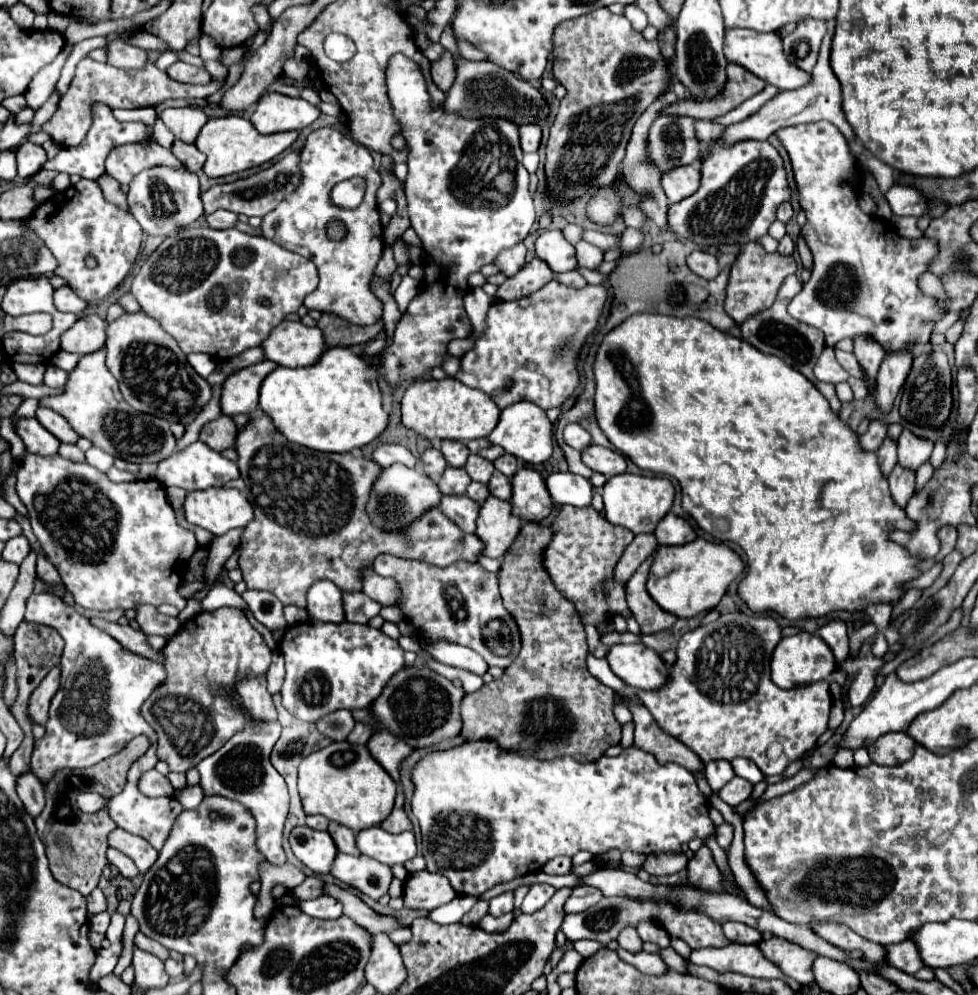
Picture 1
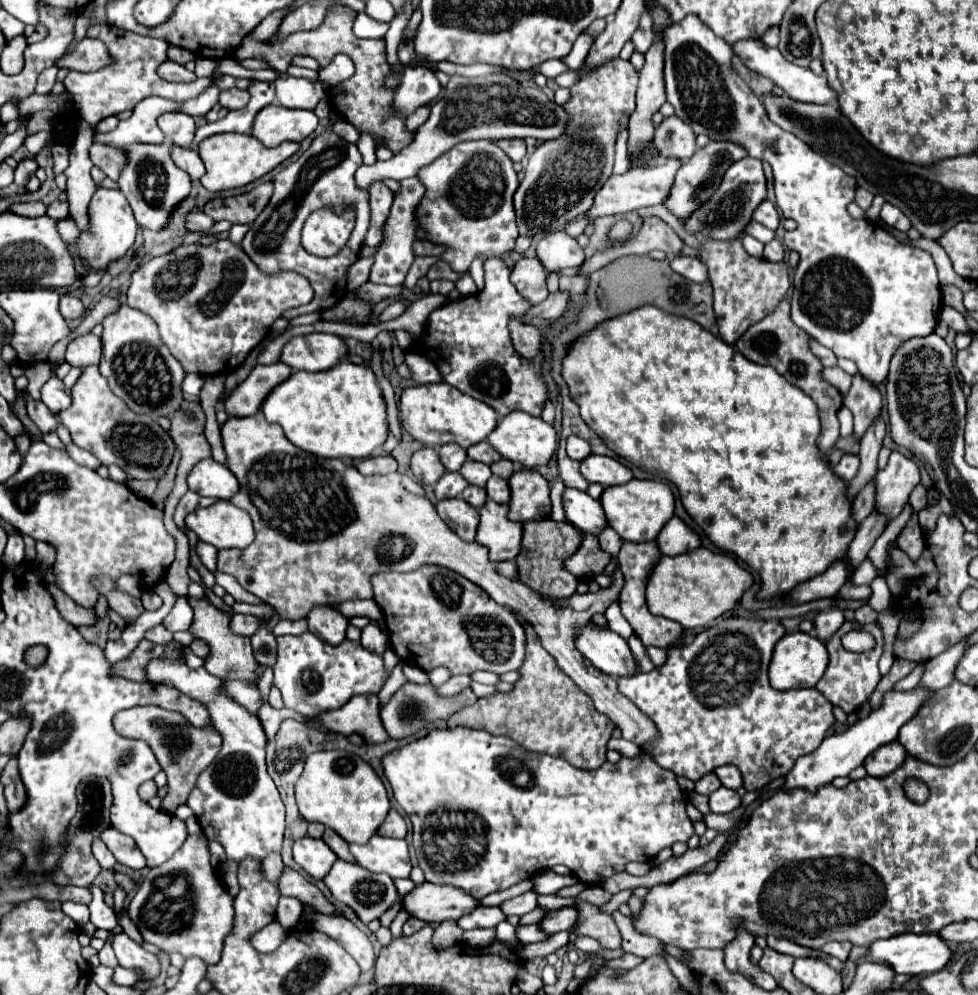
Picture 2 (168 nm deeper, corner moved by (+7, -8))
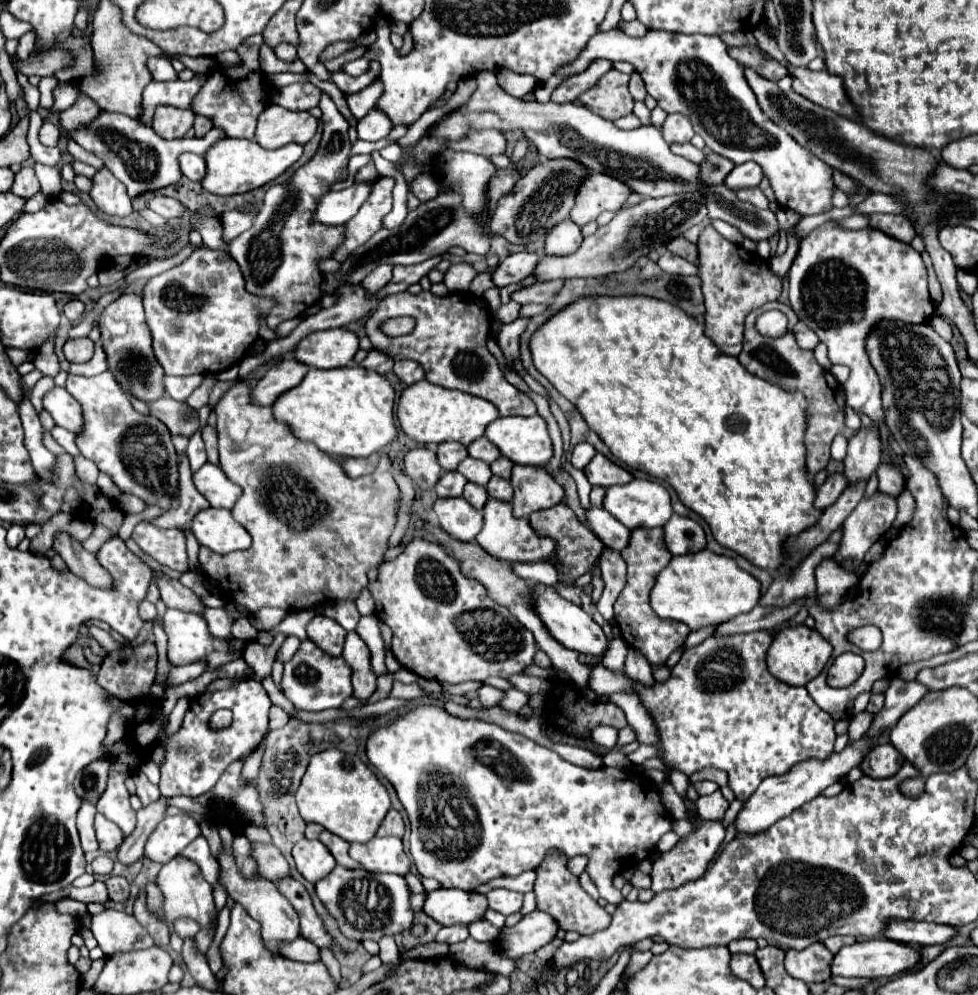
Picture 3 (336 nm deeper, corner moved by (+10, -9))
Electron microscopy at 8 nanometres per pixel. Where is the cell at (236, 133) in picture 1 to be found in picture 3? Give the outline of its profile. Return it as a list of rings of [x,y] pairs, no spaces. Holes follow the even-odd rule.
[[[220,139],[206,151],[206,177],[202,179],[202,187],[214,195],[236,195],[258,189],[268,181],[276,179],[284,173],[292,163],[296,163],[302,155],[302,147],[298,143],[288,143],[286,147],[268,151],[262,149],[256,141],[246,139]]]

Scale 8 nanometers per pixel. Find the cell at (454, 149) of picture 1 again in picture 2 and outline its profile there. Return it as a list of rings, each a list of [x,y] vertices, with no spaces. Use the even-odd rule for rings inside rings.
[[[475,140],[475,142],[461,142],[443,156],[439,156],[429,166],[421,168],[417,178],[425,184],[427,192],[417,206],[417,218],[421,228],[429,234],[429,242],[433,244],[447,244],[449,250],[441,256],[441,260],[449,262],[453,272],[467,272],[471,262],[477,256],[501,256],[505,252],[511,252],[515,246],[515,240],[519,236],[517,224],[515,224],[515,210],[513,210],[513,194],[519,188],[517,172],[513,170],[513,162],[507,158],[503,150],[499,150],[489,140]]]

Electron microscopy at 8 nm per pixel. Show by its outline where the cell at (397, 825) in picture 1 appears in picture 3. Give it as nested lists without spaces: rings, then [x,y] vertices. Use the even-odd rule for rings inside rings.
[[[396,809],[388,811],[388,815],[384,817],[380,829],[376,831],[376,837],[388,837],[388,835],[394,835],[394,837],[404,835],[404,821],[402,821],[402,815]]]

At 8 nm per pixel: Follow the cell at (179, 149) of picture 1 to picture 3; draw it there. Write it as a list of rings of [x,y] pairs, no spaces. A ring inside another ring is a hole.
[[[182,153],[178,157],[180,161],[180,169],[182,173],[190,179],[190,181],[202,181],[202,177],[206,175],[206,163],[204,157],[196,155],[196,153]]]

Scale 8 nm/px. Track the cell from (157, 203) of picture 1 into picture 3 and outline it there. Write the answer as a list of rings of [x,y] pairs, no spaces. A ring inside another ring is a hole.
[[[100,111],[100,115],[86,129],[70,131],[70,137],[86,151],[102,159],[104,165],[114,173],[114,177],[126,185],[130,199],[136,199],[148,191],[156,191],[180,181],[182,171],[178,169],[178,155],[184,152],[206,153],[208,147],[218,139],[224,139],[226,133],[214,127],[206,133],[206,137],[182,137],[168,141],[156,135],[152,127],[144,127],[142,123],[138,123],[138,119],[120,113]]]

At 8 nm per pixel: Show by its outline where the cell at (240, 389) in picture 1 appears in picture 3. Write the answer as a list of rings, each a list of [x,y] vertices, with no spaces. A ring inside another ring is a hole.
[[[282,359],[280,363],[272,365],[268,369],[268,373],[256,383],[256,387],[252,389],[252,403],[264,407],[264,405],[272,405],[280,393],[296,387],[304,375],[308,373],[308,367],[304,367],[302,363],[296,363],[296,359]]]

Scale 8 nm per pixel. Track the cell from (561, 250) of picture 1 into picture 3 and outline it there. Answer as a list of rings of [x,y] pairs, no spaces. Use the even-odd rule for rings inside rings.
[[[564,221],[558,223],[546,237],[546,245],[544,245],[544,253],[546,255],[572,255],[576,253],[576,249],[582,243],[582,233],[580,227],[576,227],[576,223],[572,221]]]

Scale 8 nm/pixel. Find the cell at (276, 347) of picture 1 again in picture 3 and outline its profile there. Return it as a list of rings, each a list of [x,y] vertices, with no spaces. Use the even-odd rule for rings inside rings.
[[[324,329],[304,337],[296,349],[294,359],[312,369],[344,367],[358,351],[358,337],[348,329]]]

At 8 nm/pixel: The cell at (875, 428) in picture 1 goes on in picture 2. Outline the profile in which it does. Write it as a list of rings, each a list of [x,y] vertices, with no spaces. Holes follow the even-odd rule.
[[[843,454],[843,458],[839,460],[839,464],[833,468],[833,474],[843,480],[843,482],[849,482],[855,478],[859,470],[859,456],[853,456],[853,454]]]

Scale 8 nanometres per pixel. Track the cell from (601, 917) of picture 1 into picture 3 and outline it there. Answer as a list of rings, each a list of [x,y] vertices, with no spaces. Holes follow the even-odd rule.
[[[474,921],[470,923],[470,937],[474,937],[476,941],[498,941],[502,935],[502,929],[490,925],[488,921]],[[476,929],[476,933],[474,933]]]

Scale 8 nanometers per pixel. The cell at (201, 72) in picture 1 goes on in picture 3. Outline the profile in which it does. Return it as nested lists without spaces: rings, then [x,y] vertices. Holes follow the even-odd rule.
[[[152,57],[152,59],[148,59],[148,69],[150,69],[154,81],[176,81],[178,79],[178,73],[174,71],[170,59]]]

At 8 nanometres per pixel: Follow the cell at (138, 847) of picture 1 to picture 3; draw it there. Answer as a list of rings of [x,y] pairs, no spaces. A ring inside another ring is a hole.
[[[100,813],[96,815],[94,829],[96,829],[96,839],[100,843],[102,853],[116,851],[124,841],[124,833],[120,831],[120,827],[116,827],[112,821],[104,819],[104,815],[100,815]]]

